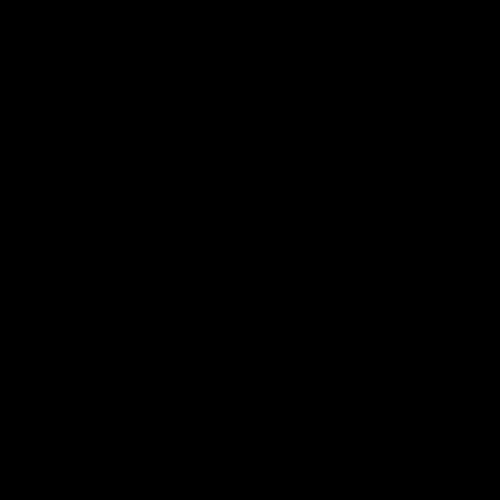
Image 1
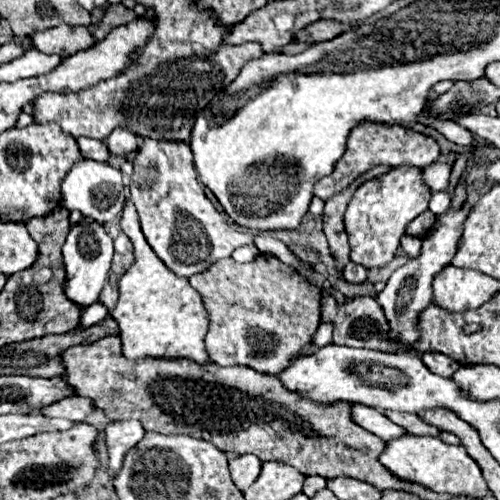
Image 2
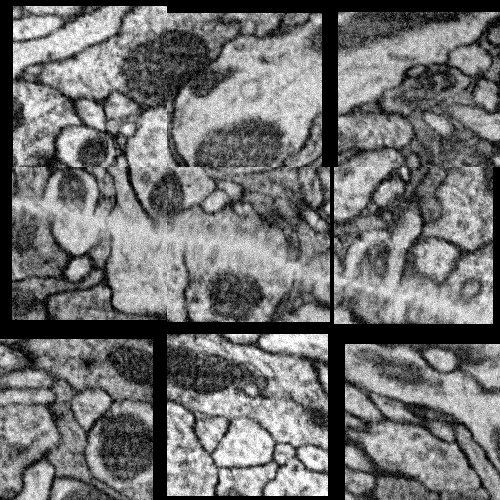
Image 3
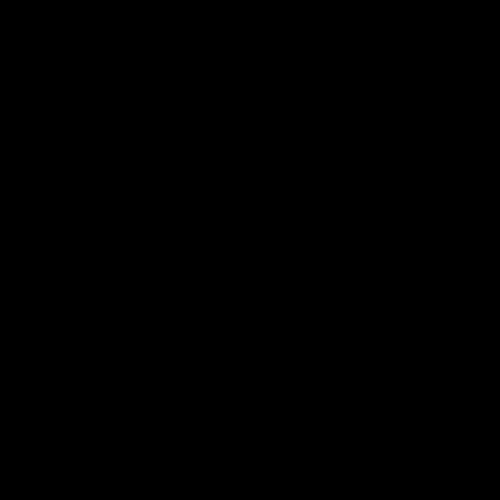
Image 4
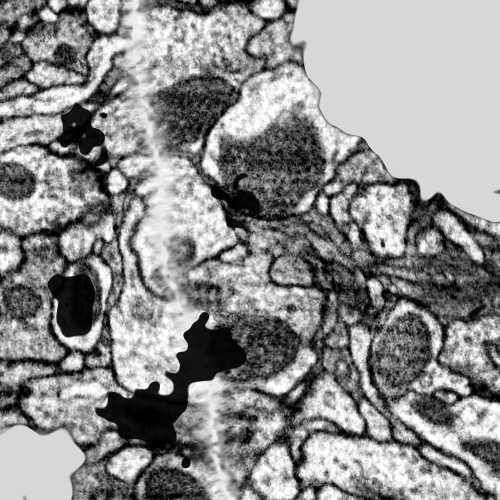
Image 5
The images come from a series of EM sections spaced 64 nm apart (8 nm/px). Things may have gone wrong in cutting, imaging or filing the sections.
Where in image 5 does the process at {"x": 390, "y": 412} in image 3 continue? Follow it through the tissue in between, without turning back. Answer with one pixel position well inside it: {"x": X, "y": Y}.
{"x": 376, "y": 427}

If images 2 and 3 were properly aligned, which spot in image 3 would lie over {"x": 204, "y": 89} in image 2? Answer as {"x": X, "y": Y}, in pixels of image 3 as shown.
{"x": 184, "y": 65}

